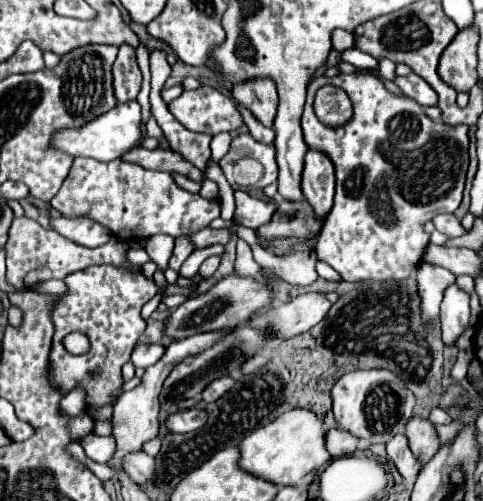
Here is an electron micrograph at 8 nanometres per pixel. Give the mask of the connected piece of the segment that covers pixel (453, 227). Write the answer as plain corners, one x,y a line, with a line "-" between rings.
447,213
435,215
433,223
435,223
435,229
441,231
441,233
445,233
447,237
461,237
461,235
467,233
465,227
461,225
461,221
455,215
447,215

